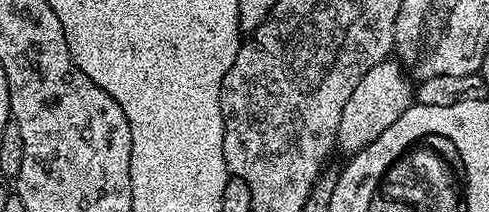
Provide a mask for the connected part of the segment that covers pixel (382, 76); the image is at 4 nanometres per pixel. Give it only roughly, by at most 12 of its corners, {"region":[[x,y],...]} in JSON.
{"region":[[399,61],[370,67],[342,110],[335,144],[362,151],[413,104]]}

